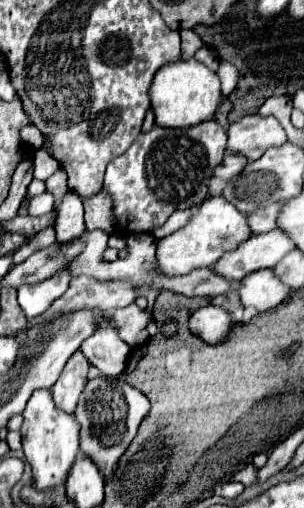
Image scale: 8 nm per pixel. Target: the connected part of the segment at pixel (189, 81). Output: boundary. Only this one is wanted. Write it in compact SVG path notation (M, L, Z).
M176 59L162 65L150 85L150 105L154 121L160 127L192 127L204 119L212 119L220 103L220 81L214 71L192 59Z

